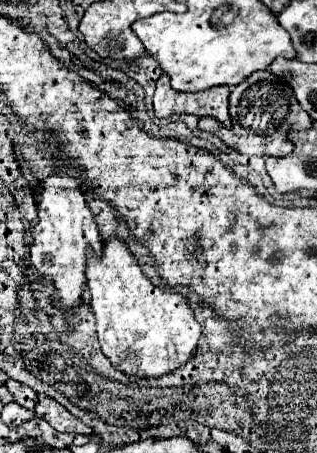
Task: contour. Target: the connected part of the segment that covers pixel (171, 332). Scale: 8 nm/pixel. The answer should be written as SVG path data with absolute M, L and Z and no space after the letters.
M107 240L103 244L101 258L91 256L87 260L87 286L91 292L91 308L97 320L97 338L101 350L119 372L135 378L159 378L181 368L195 354L197 340L201 336L201 324L195 320L187 300L177 292L159 290L157 286L153 286L141 272L141 266L131 256L123 240Z

